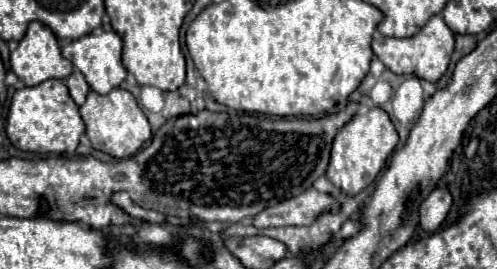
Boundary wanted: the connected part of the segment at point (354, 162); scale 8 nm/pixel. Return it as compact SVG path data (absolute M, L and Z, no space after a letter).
M374 106L366 114L354 116L350 122L346 122L338 130L338 134L334 136L334 142L332 142L326 178L336 188L340 188L346 196L356 196L370 182L374 182L374 178L384 168L384 164L386 164L388 156L392 154L392 150L396 148L396 144L398 144L398 134L390 122L390 116L382 108Z

